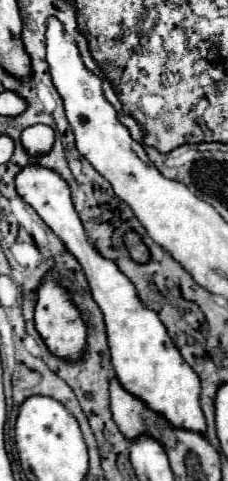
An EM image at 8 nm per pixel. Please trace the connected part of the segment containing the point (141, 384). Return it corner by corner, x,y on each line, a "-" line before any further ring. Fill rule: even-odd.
32,163
18,171
16,191
28,205
32,205
32,209
42,217
42,221
66,243
68,251
82,265
90,283
92,297
104,313
112,365
118,381
122,381
122,387
130,389
130,393
134,393
136,397
142,397
142,401
146,401
150,409
158,409
158,413
162,413
174,427
204,433
206,421
198,401
198,375
180,355
158,313
144,307
132,281
118,269
118,265
112,259
100,255
100,251
88,239
82,221
74,211
68,183
56,171

